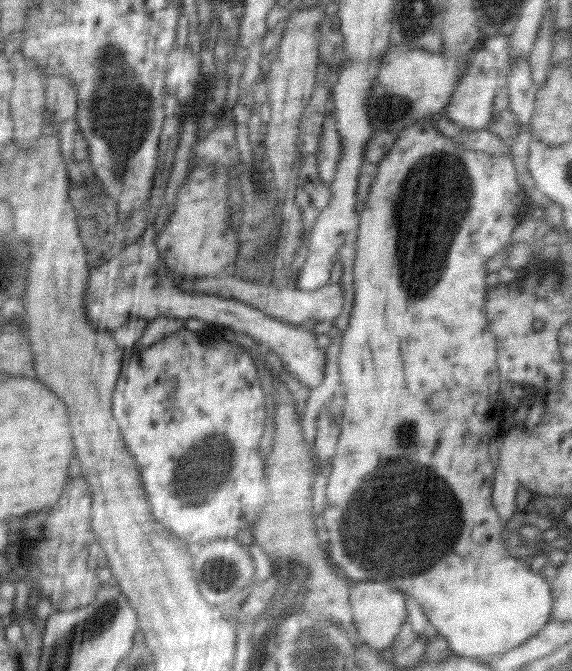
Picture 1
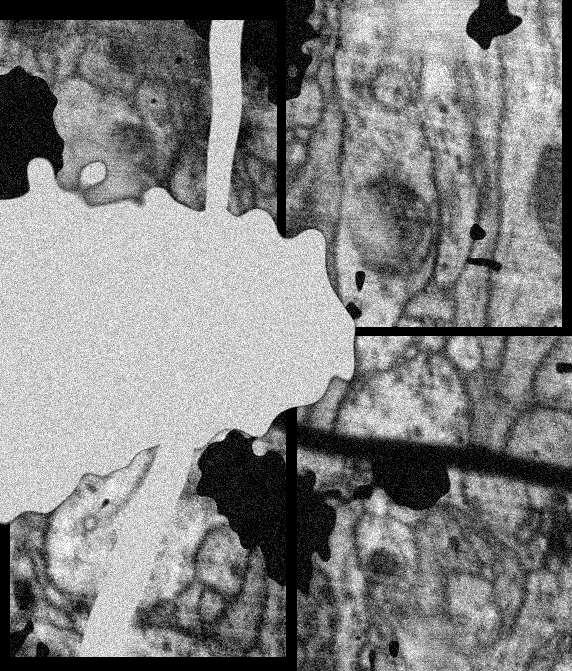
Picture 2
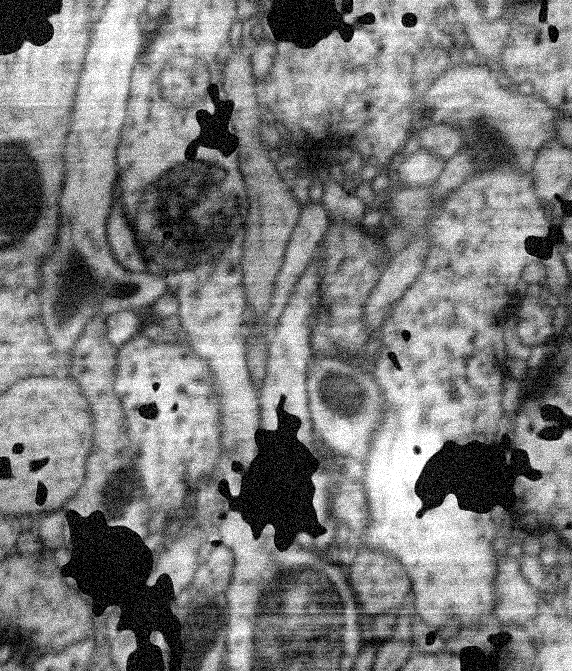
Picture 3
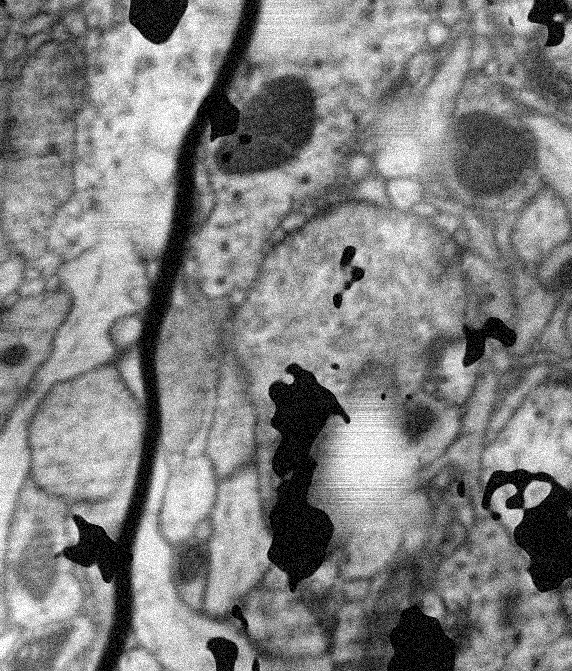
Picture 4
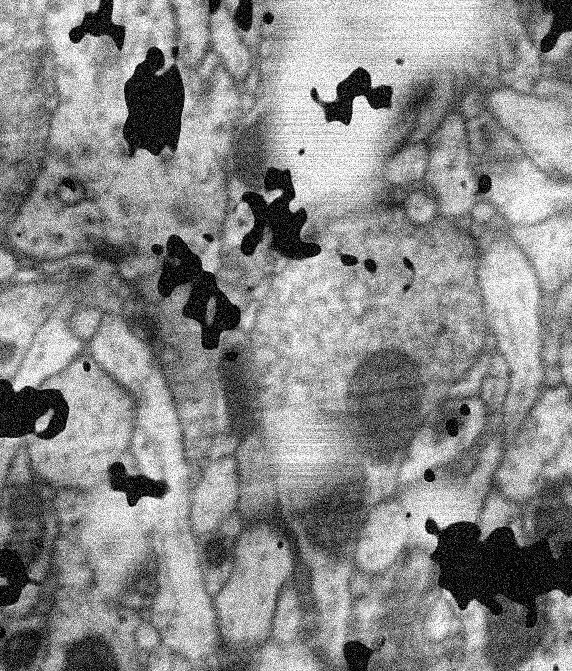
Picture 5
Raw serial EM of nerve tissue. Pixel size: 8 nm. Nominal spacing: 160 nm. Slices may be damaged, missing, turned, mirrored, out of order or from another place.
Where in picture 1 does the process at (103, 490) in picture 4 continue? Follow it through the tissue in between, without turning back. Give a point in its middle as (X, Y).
(8, 449)

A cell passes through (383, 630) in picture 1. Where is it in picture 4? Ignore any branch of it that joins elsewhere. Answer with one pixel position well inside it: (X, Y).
(376, 537)

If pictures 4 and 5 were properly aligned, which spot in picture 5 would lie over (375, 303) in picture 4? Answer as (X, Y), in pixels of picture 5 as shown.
(388, 306)

